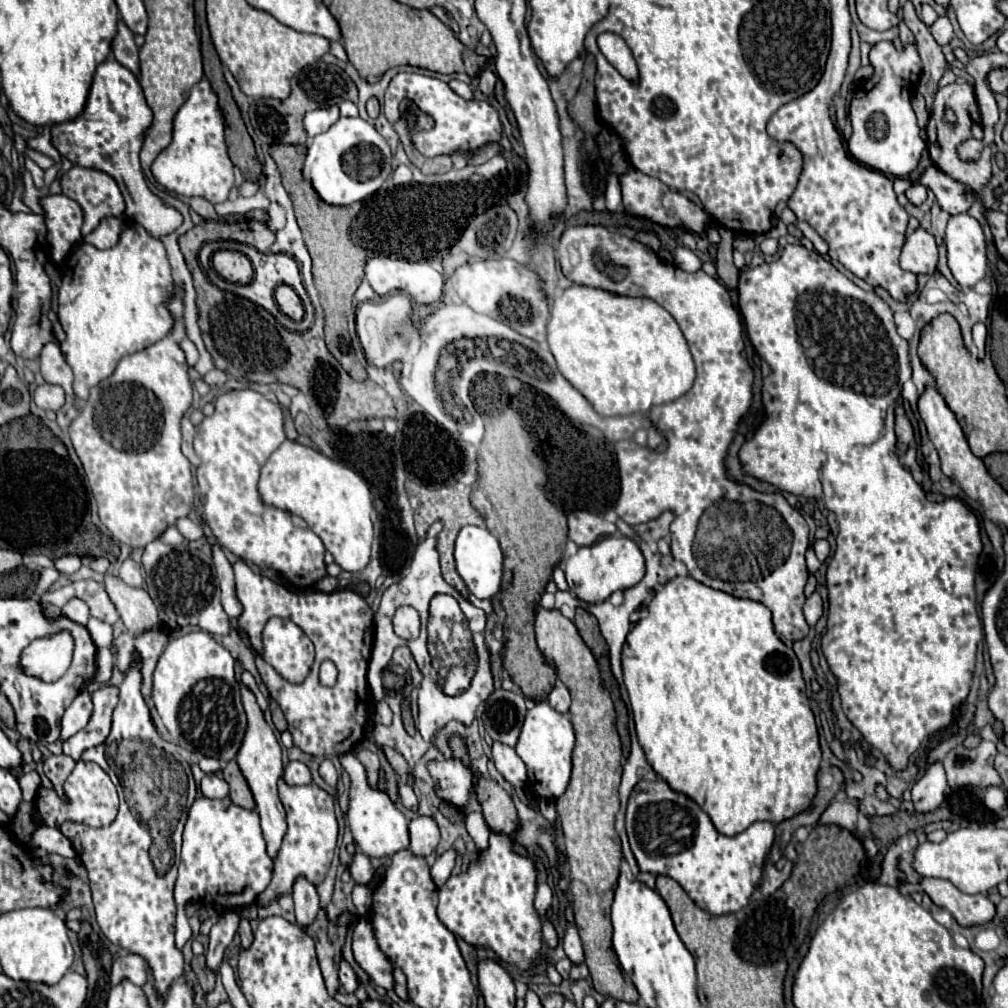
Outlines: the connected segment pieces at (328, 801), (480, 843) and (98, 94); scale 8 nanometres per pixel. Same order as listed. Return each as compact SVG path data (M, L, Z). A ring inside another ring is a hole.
M279 779L279 799L287 811L289 829L287 829L287 835L283 837L283 845L281 845L281 851L279 851L277 861L275 861L273 879L271 879L269 887L257 897L259 905L269 903L283 893L289 893L291 887L287 887L287 875L291 875L291 879L295 879L299 875L299 869L305 869L301 873L307 875L311 881L323 879L329 865L331 865L335 847L337 847L337 831L339 831L337 829L337 817L333 811L333 797L327 791L323 791L319 785L289 787L283 779ZM301 821L303 823L307 821L307 825L305 825L307 829L303 829L303 835L301 835L301 829L293 831L293 827L297 827L297 825L301 827ZM287 869L291 869L291 871L287 871Z
M481 811L469 813L469 815L465 817L465 827L467 827L471 839L475 841L477 851L487 849L487 841L489 841L489 833L491 833L491 831L489 831L485 819L483 819L483 813L481 813Z
M109 57L95 71L83 113L73 121L53 125L51 143L73 165L99 169L111 175L125 197L127 217L143 225L147 233L151 233L151 237L163 239L183 223L183 215L171 205L167 205L161 197L151 193L151 189L145 183L143 169L139 165L139 151L149 127L151 127L151 109L145 103L137 77L129 69L119 65L113 57Z

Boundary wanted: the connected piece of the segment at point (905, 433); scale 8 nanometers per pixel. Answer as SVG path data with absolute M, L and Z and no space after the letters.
M905 415L895 418L895 433L897 433L897 439L901 443L911 443L913 441L913 427L911 427L911 423Z

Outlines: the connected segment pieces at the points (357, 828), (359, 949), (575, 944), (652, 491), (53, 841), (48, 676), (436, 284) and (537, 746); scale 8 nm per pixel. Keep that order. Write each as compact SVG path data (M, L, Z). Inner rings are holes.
M341 755L339 757L343 769L349 775L351 787L349 787L349 811L347 811L347 825L353 833L355 845L367 855L367 857L389 857L401 849L409 847L409 831L407 831L407 817L397 811L389 795L377 787L371 787L367 783L367 771L365 765L353 755Z
M361 917L353 929L353 955L359 967L373 979L379 987L391 989L393 987L393 975L391 975L391 963L387 961L385 953L379 949L371 923Z
M571 907L565 909L565 921L567 921L567 927L565 927L565 937L563 937L563 949L573 963L581 963L583 961L583 949L581 949L581 939L579 939L575 921L573 921Z
M567 227L559 239L555 249L559 253L559 263L563 275L577 285L599 287L619 295L631 297L649 297L657 301L663 309L667 309L677 325L681 327L689 351L693 355L697 377L693 387L679 399L655 405L651 409L651 423L659 427L659 431L667 439L667 451L655 453L649 451L635 441L619 441L615 443L619 477L621 477L621 493L615 503L615 513L629 525L645 523L656 519L665 509L675 513L675 521L671 523L671 555L685 563L687 573L703 585L713 589L731 593L735 597L745 597L763 603L773 613L773 625L779 635L789 641L797 641L807 637L809 625L801 613L805 603L803 587L807 583L807 567L805 567L805 551L809 547L809 527L801 513L797 513L779 493L763 495L745 485L733 483L727 479L723 469L723 457L733 439L739 419L751 405L751 385L753 385L753 369L745 359L744 326L737 308L733 307L727 289L709 277L703 271L687 273L675 265L667 265L653 251L643 247L637 241L611 233L605 227ZM601 265L619 265L627 273L621 281L613 281L607 269L599 269Z
M55 827L35 829L27 845L33 851L33 855L39 857L39 859L47 857L51 853L57 853L57 855L63 855L63 857L75 857L77 855L71 841L67 841L67 837L63 837L63 833Z
M67 629L35 639L21 655L21 665L27 675L35 675L43 681L57 681L73 657L73 637Z
M373 257L367 261L365 279L369 281L369 285L373 287L373 291L379 297L385 297L391 291L399 289L399 291L405 291L407 295L411 295L417 305L433 305L433 303L441 301L441 297L443 297L443 273L439 273L435 267L431 267L431 263L429 265L427 263L427 260L409 262L407 259Z
M545 701L537 703L531 711L527 711L515 751L527 765L529 783L539 797L557 799L567 789L567 783L571 777L573 745L575 745L575 735L573 735L573 727L571 727L571 721L567 715L557 713Z

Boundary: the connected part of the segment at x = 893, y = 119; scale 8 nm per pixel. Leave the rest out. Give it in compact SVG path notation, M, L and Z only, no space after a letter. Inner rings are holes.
M879 41L869 53L873 75L865 81L863 93L855 95L849 107L853 135L849 139L849 153L863 165L893 177L909 177L917 169L925 141L919 135L917 117L911 107L911 97L921 75L921 59L915 47L897 51L891 41Z

